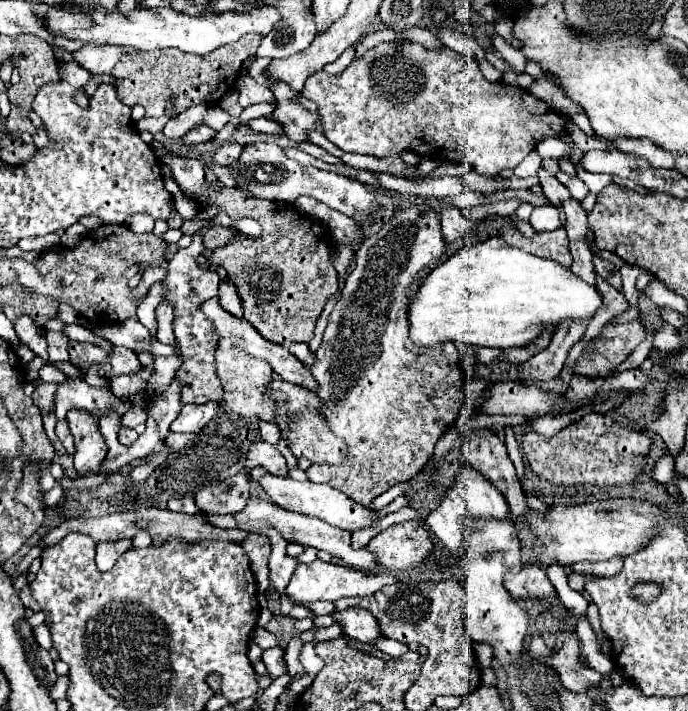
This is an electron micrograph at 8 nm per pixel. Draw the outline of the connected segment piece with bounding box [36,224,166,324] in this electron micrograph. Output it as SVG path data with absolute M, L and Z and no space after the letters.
M102 224L98 230L88 232L82 242L78 242L72 248L60 248L60 264L46 276L42 276L42 282L36 286L40 294L52 296L58 302L70 304L80 316L84 316L88 322L122 322L128 316L136 316L138 304L132 300L132 288L122 278L122 270L128 270L134 264L160 264L162 254L166 250L166 242L162 242L156 234L134 234L124 224L118 226L106 226Z

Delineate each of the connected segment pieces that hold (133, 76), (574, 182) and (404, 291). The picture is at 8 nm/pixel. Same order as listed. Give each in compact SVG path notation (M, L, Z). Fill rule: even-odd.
M246 34L238 42L230 46L222 46L214 50L208 56L194 56L194 54L182 54L180 50L154 50L154 52L140 52L140 54L124 54L120 62L114 66L110 76L114 78L114 88L118 92L118 98L126 106L140 104L146 108L146 116L160 118L168 116L172 112L180 114L186 108L196 104L196 84L206 84L200 88L200 96L208 94L216 100L222 98L228 90L228 84L236 84L240 76L240 68L250 54L256 54L260 46L262 36L260 34ZM174 96L174 106L166 102L166 98Z
M558 170L558 172L556 172L556 178L570 190L570 194L572 194L576 200L584 200L584 198L586 198L588 186L586 186L580 178L570 176L570 174L566 174L564 170Z
M400 202L400 210L390 218L386 226L370 236L356 254L356 268L348 276L342 296L334 304L328 318L328 326L322 338L310 372L318 384L318 398L322 404L322 416L330 430L344 440L346 458L338 466L312 464L306 470L310 482L330 484L344 492L356 504L368 506L376 496L384 494L392 486L416 476L432 456L436 440L444 430L454 424L464 400L466 376L460 376L458 352L452 342L436 348L418 348L408 338L406 304L414 276L440 258L444 252L444 240L440 232L440 214L420 204Z

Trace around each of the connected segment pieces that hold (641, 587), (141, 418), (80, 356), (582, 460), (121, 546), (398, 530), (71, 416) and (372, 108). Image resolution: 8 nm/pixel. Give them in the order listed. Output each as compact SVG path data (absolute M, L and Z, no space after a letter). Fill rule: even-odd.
M640 582L640 584L636 584L636 588L632 588L632 596L638 598L640 602L644 602L644 604L650 604L660 594L660 590L662 588L658 584L654 586L652 582Z
M132 406L124 416L122 416L122 424L126 428L136 428L136 424L142 424L146 422L148 418L148 410L142 408L142 406Z
M70 340L68 352L70 352L70 358L72 358L76 364L82 364L84 368L88 368L90 364L102 366L102 362L106 360L106 352L104 352L102 348L98 348L96 344L90 344L90 342Z
M588 414L568 428L548 438L538 432L524 434L522 452L530 462L530 468L544 480L556 486L622 486L634 482L644 468L644 456L652 440L640 432L618 426L610 416Z
M120 540L117 543L100 542L96 546L95 561L101 572L110 570L116 560L126 551L133 548L131 540Z
M408 520L382 530L366 548L378 558L378 564L390 570L410 570L428 558L432 540L418 520Z
M70 410L66 414L70 432L76 442L76 454L73 455L75 470L79 476L89 476L98 473L98 466L106 456L106 442L100 434L98 420L84 410Z
M408 40L376 44L362 58L354 58L340 76L324 70L312 74L306 80L302 94L316 102L324 136L342 152L374 156L380 160L410 150L426 158L432 156L436 160L470 164L478 174L488 178L498 176L502 170L512 170L538 146L538 142L548 136L560 136L566 130L564 118L528 90L502 82L488 82L472 56L462 56L450 48L430 50Z

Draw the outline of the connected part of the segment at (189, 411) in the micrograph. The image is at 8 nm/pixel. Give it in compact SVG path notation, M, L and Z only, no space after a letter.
M206 402L206 404L186 404L182 406L178 418L172 422L172 432L200 432L218 412L218 402Z

